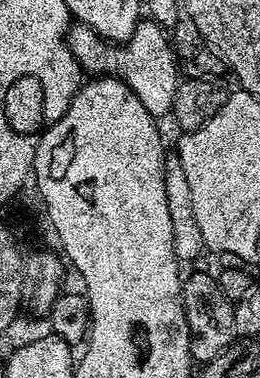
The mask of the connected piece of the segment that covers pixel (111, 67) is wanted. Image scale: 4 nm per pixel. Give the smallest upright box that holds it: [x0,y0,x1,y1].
[67,17,178,117]

